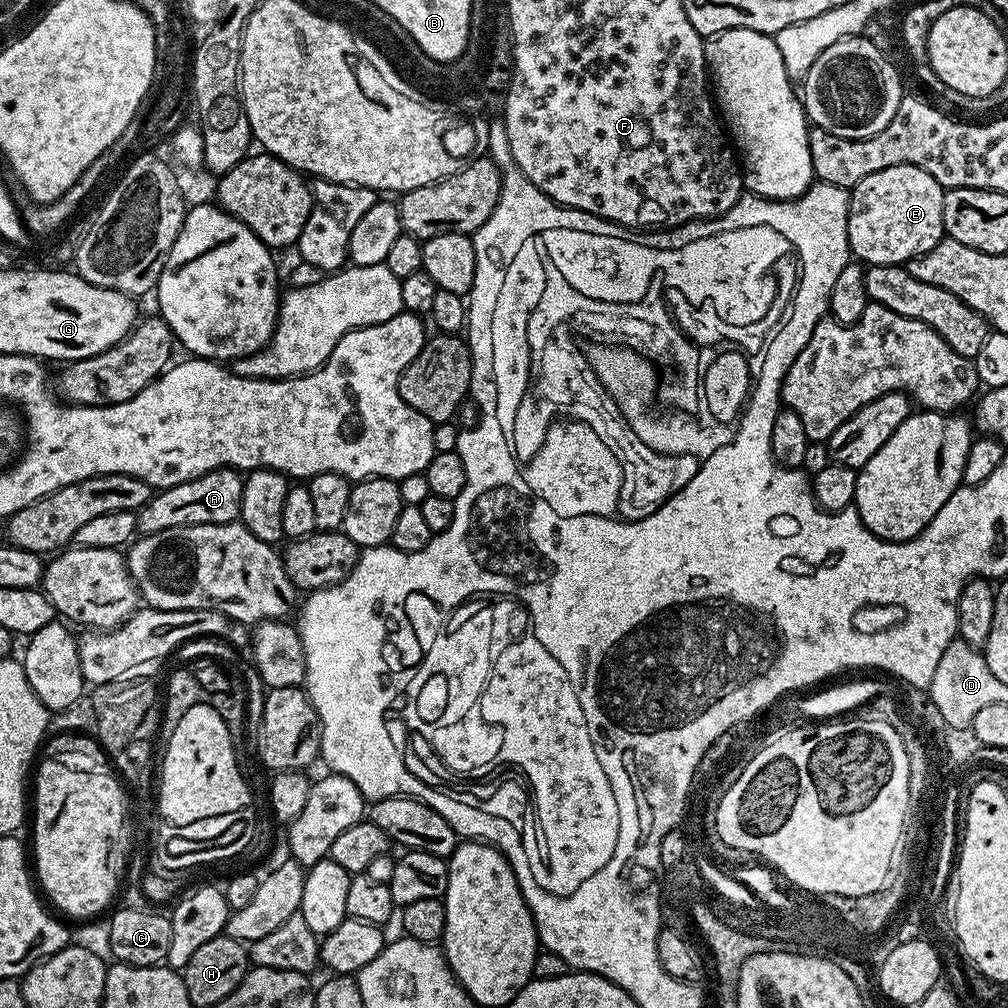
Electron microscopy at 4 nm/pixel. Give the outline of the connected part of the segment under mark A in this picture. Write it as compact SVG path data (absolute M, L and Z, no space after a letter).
M219 468L173 488L159 489L136 512L140 534L186 527L187 524L224 524L240 520L244 476L234 468Z

